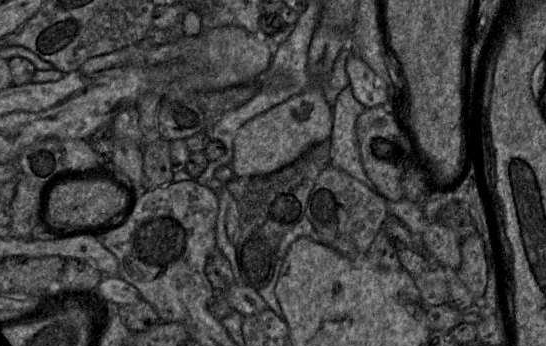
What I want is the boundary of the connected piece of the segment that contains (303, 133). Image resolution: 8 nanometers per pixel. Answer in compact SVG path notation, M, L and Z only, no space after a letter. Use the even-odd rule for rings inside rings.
M316 83L244 123L233 142L231 168L234 176L263 175L297 160L313 145L330 139L333 110Z

